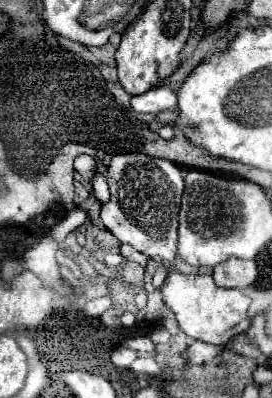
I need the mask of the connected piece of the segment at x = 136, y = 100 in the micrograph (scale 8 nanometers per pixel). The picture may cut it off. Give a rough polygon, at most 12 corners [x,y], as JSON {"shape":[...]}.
{"shape":[[169,86],[133,96],[131,108],[143,114],[177,112]]}

